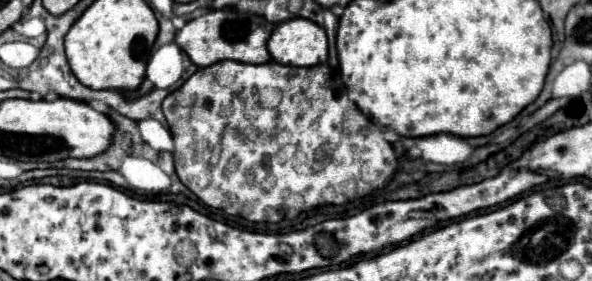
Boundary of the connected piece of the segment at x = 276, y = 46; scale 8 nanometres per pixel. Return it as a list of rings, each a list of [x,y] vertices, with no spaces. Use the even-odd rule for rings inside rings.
[[[292,18],[276,26],[268,40],[272,58],[288,66],[316,66],[328,58],[326,32],[312,20]]]

